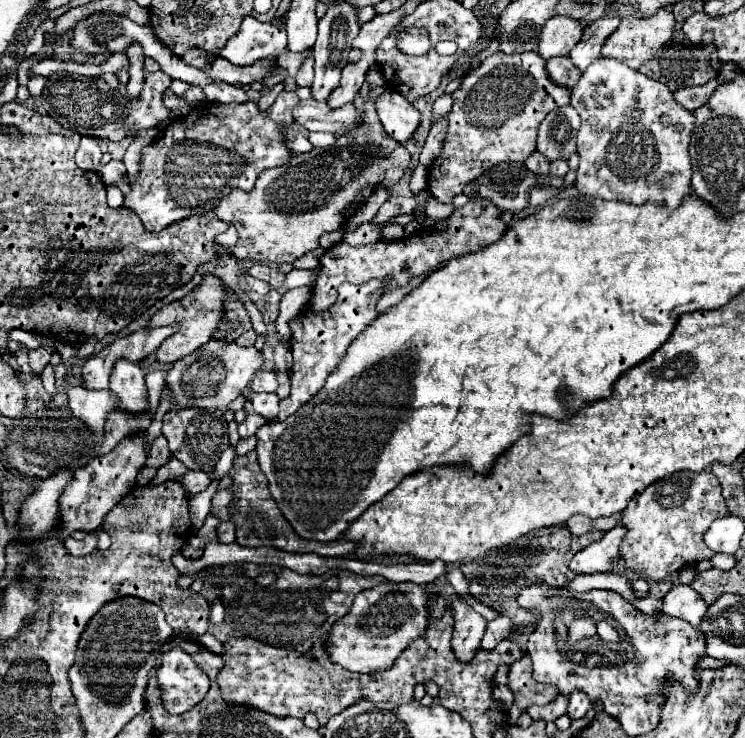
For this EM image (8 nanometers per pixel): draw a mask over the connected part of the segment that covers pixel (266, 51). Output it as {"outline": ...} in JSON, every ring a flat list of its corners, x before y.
{"outline":[[244,17,240,31,232,37,232,41,228,41,220,57,232,61,234,65,254,65,260,59,282,53,288,53,284,21,274,25,260,23,254,17]]}

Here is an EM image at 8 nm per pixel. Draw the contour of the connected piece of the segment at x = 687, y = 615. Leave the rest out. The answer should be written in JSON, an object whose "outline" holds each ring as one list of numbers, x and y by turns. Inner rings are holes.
{"outline":[[676,585,662,599,662,613,684,619,696,627,706,613,706,603,690,585]]}

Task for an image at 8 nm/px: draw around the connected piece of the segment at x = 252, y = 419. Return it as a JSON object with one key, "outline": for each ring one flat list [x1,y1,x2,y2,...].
{"outline":[[246,399,246,405,244,405,244,409,248,411,248,417,240,423,240,427,238,427,238,433,240,433,240,437,252,437,254,433,256,433,256,429,264,423,264,417,260,417,260,415,256,415,256,413,252,413,252,405,250,405,250,401]]}

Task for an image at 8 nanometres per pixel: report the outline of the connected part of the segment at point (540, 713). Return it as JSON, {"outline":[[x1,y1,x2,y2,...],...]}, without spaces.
{"outline":[[558,695,554,701,550,701,548,705,544,705,544,707,536,707,536,705,532,705,530,709,528,709,528,715,536,721,536,719,540,719,540,721,554,721,556,717,560,717,560,715,564,715,566,713,566,709,568,709,568,697,564,697,564,695]]}

